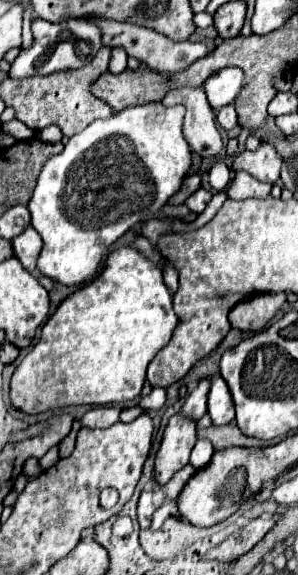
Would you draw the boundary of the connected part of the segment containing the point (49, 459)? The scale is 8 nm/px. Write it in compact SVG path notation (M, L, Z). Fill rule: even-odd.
M58 445L52 447L46 455L39 459L39 464L43 470L47 470L59 461Z

